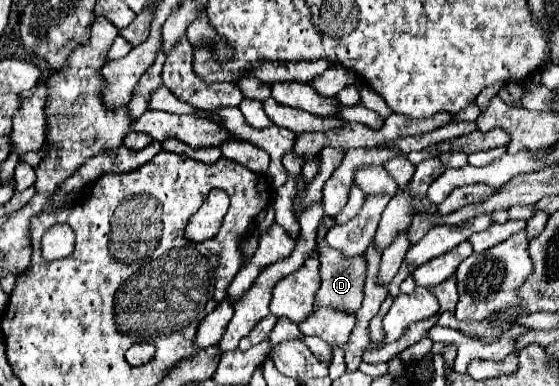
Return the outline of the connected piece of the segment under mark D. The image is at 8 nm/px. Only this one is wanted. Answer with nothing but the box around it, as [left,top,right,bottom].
[316,227,368,313]

